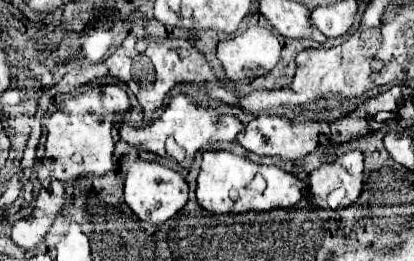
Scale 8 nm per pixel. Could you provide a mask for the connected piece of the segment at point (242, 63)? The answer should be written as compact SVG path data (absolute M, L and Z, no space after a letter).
M259 24L219 40L217 46L217 58L231 80L267 74L279 62L279 52L277 36Z

